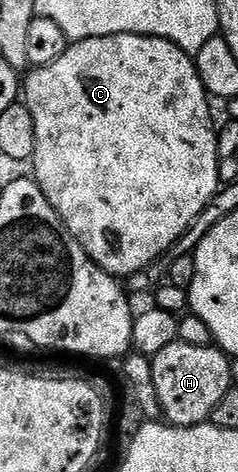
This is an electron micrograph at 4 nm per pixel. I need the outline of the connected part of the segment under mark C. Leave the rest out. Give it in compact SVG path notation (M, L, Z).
M107 35L73 42L66 49L66 53L58 57L58 61L27 72L22 83L22 102L34 121L31 174L44 194L44 199L56 212L57 220L61 224L64 222L63 230L107 275L127 277L139 271L148 271L151 263L163 251L164 254L171 252L172 246L179 241L182 233L186 233L186 229L199 217L202 209L210 205L210 201L222 186L216 144L218 131L217 128L212 128L212 111L208 108L210 96L198 77L195 58L189 52L178 49L178 45L170 41L153 35Z

